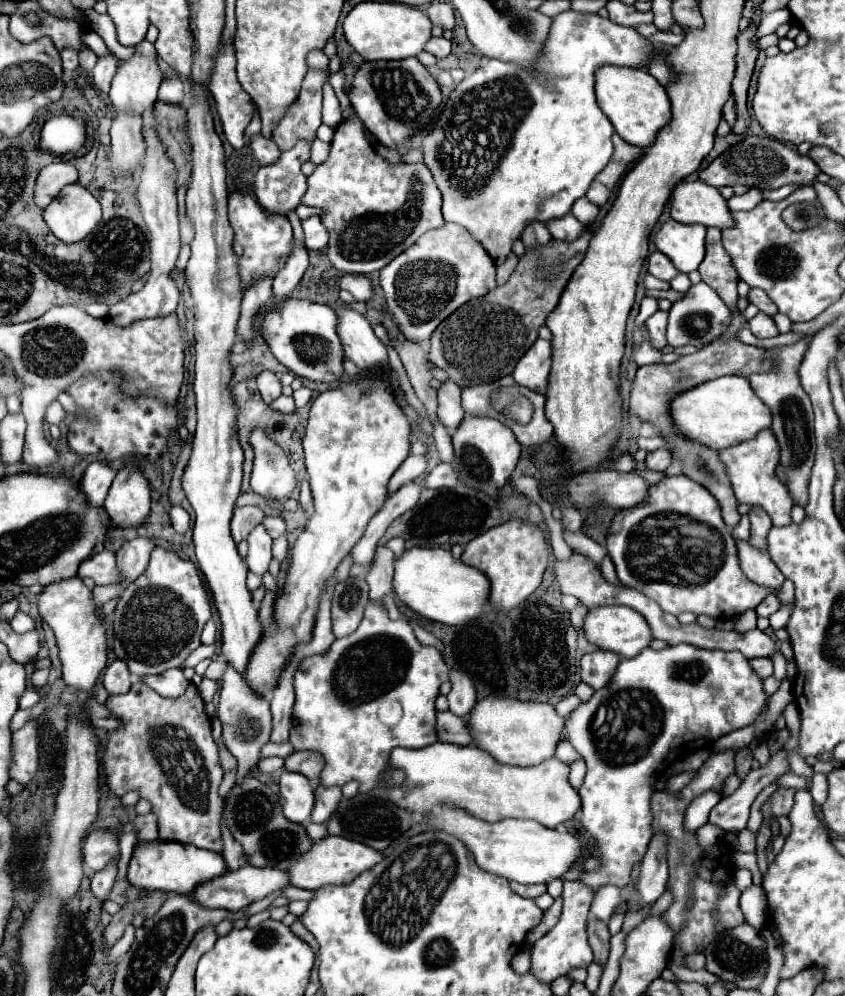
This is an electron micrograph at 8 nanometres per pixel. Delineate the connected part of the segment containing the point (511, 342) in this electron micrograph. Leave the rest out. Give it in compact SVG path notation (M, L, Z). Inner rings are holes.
M587 229L587 231L585 231L585 233L583 233L583 235L581 235L581 237L577 239L577 241L573 241L573 243L565 243L565 241L553 241L553 245L551 245L551 247L540 247L535 250L535 253L531 253L531 251L527 251L527 253L525 253L525 257L523 257L523 259L519 261L519 265L517 265L517 269L515 269L515 273L511 275L511 279L509 279L509 281L507 281L507 283L505 283L503 287L495 287L495 289L493 289L493 291L489 291L487 295L483 295L483 297L479 297L479 299L473 299L473 301L469 301L469 303L465 303L465 305L461 305L461 307L459 307L459 309L455 311L455 313L451 313L451 315L449 315L449 317L447 317L447 319L445 319L445 321L443 321L443 323L441 323L441 325L439 325L437 329L435 329L435 331L433 331L433 335L431 335L431 345L429 345L429 359L431 359L431 361L433 361L433 363L435 363L437 367L439 367L439 369L443 369L443 371L445 371L445 373L449 375L449 379L451 379L451 381L455 381L457 385L473 385L473 383L483 383L483 381L495 381L495 379L501 379L501 377L505 377L505 375L511 375L511 373L513 373L513 369L515 369L515 363L517 363L517 361L519 361L519 359L523 357L523 353L525 353L525 351L527 351L527 349L529 349L529 347L531 347L531 345L535 343L535 339L537 339L537 329L539 329L539 327L541 327L541 325L545 323L545 317L547 317L547 315L549 315L549 313L551 313L551 311L555 309L555 305L557 305L557 301L559 301L559 297L561 297L561 291L565 289L565 285L567 285L567 281L569 281L569 277L571 277L571 273L575 271L575 267L577 267L577 265L581 263L581 259L585 257L585 251L587 251L587 245L589 245L589 239L591 239L591 231ZM552 265L556 266L559 272L561 271L561 273L559 273L559 277L556 277L555 280L551 280L551 281L544 281L544 282L540 281L541 279L546 279L540 277L547 277L546 274L550 270L550 266Z

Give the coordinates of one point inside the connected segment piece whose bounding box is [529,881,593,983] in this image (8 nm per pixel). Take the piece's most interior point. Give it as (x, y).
(565, 947)

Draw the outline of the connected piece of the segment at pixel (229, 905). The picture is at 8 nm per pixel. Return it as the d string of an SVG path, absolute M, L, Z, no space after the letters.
M245 865L245 867L239 867L237 871L227 871L227 873L215 877L211 881L205 881L203 885L197 885L189 897L195 903L201 903L203 907L209 907L209 909L239 911L239 909L245 909L249 903L253 903L257 899L263 899L267 893L283 889L287 885L289 885L287 871L281 871L281 869L259 869L259 867L253 867L253 865Z

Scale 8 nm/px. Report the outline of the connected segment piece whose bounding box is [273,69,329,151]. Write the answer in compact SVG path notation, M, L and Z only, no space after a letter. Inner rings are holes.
M309 69L299 97L287 109L283 121L273 131L273 141L281 151L291 149L295 141L315 139L317 127L321 125L321 87L325 85L329 73L319 73Z

